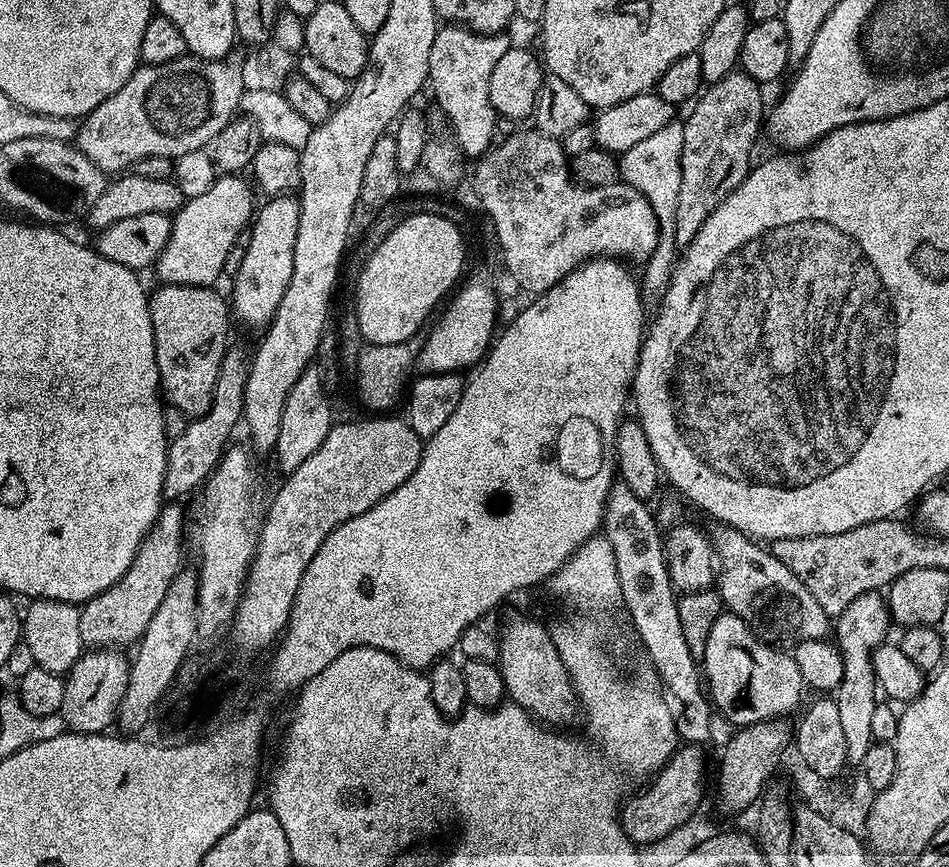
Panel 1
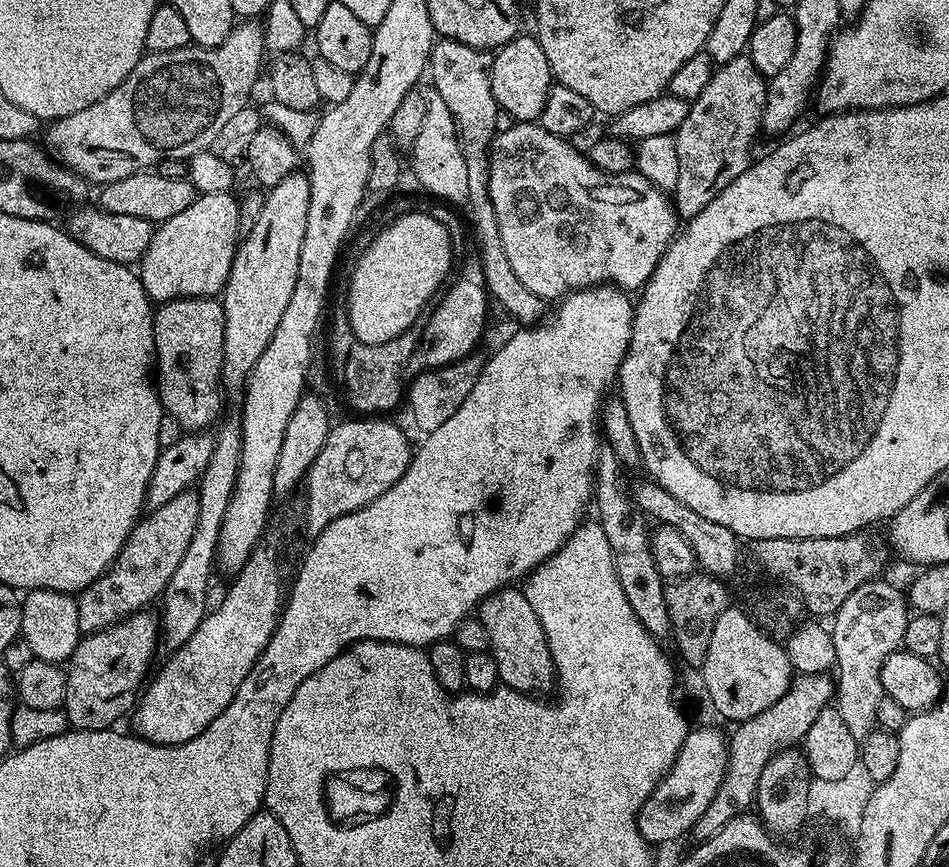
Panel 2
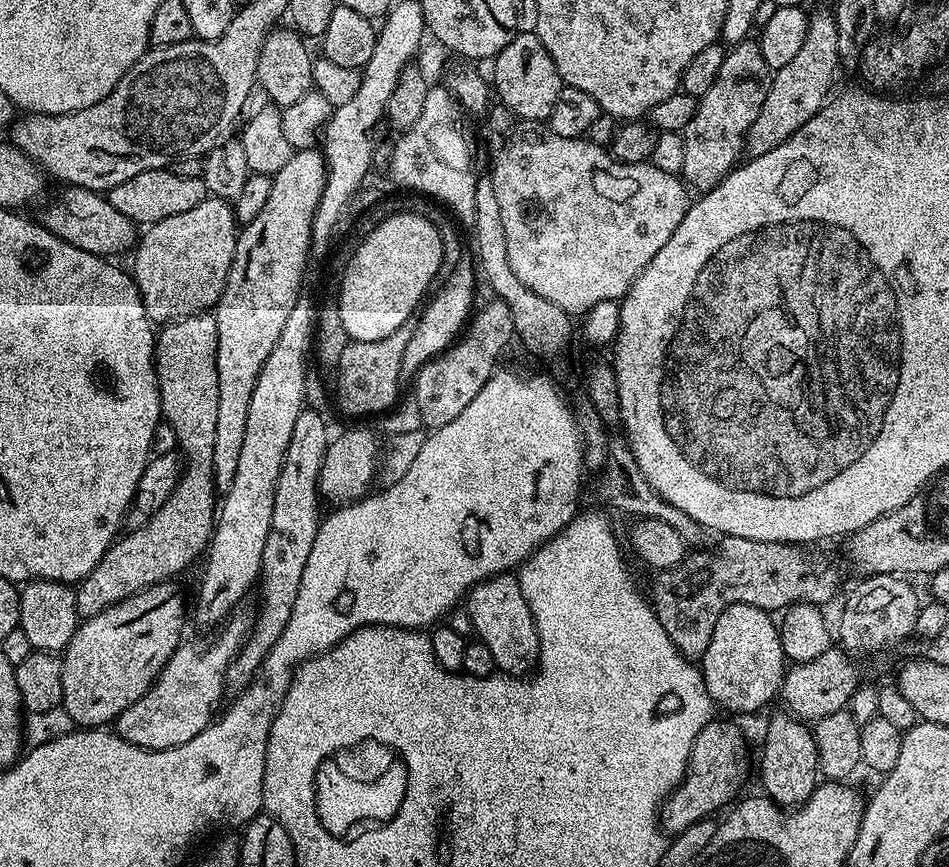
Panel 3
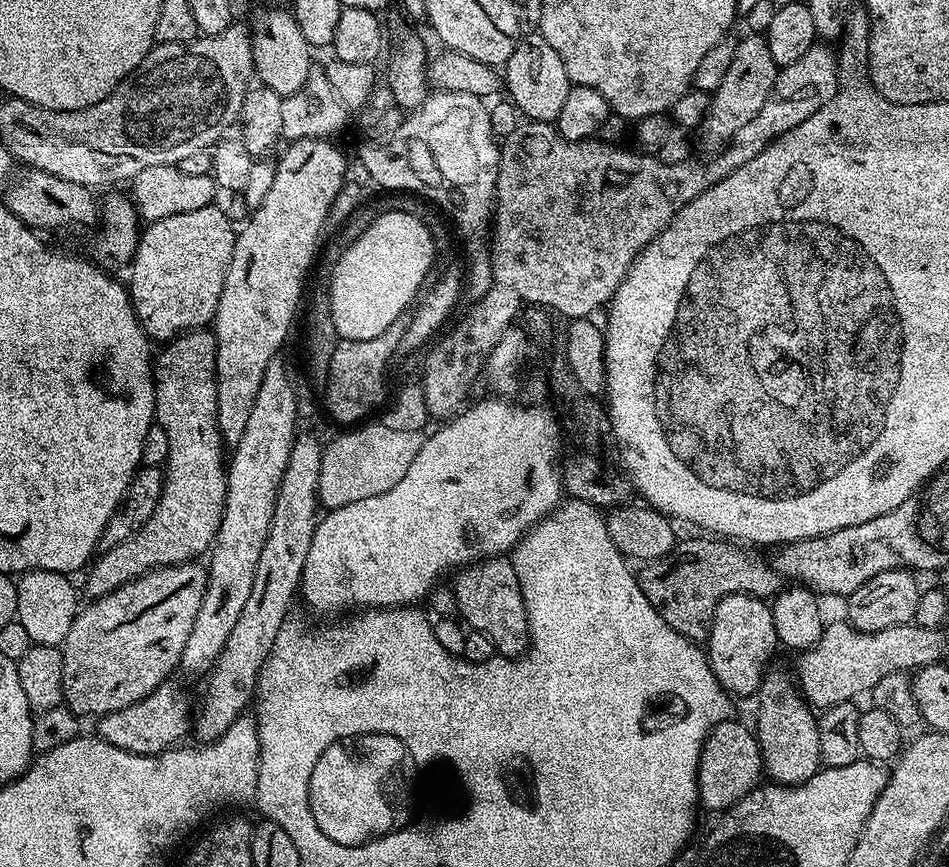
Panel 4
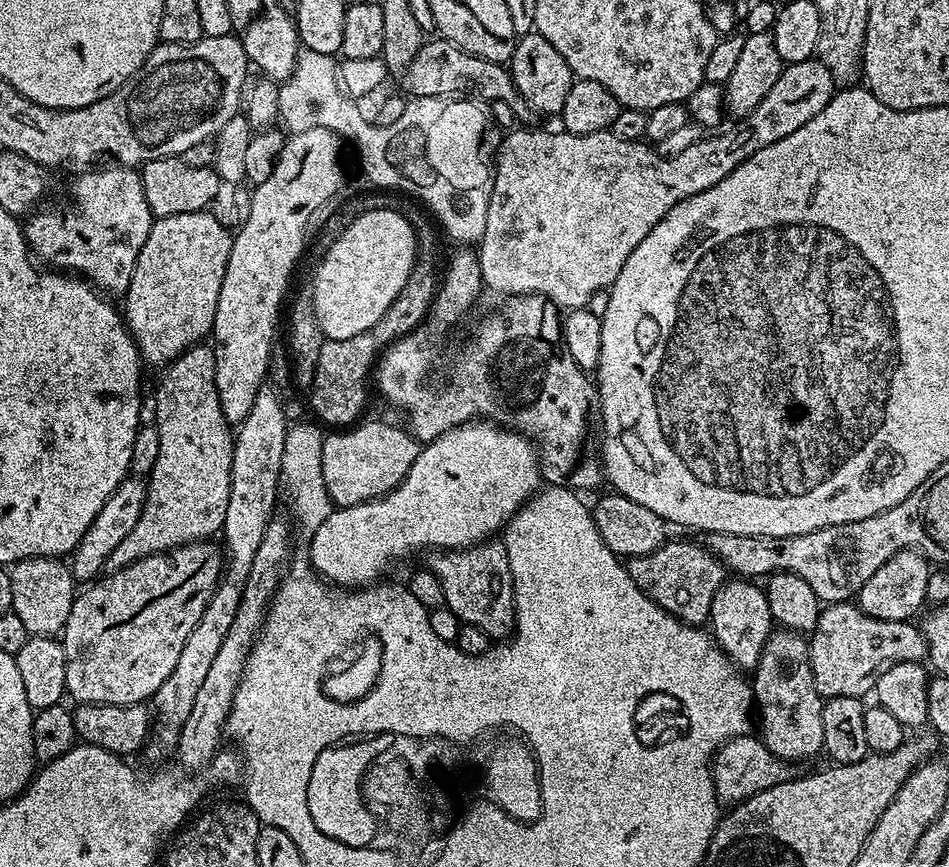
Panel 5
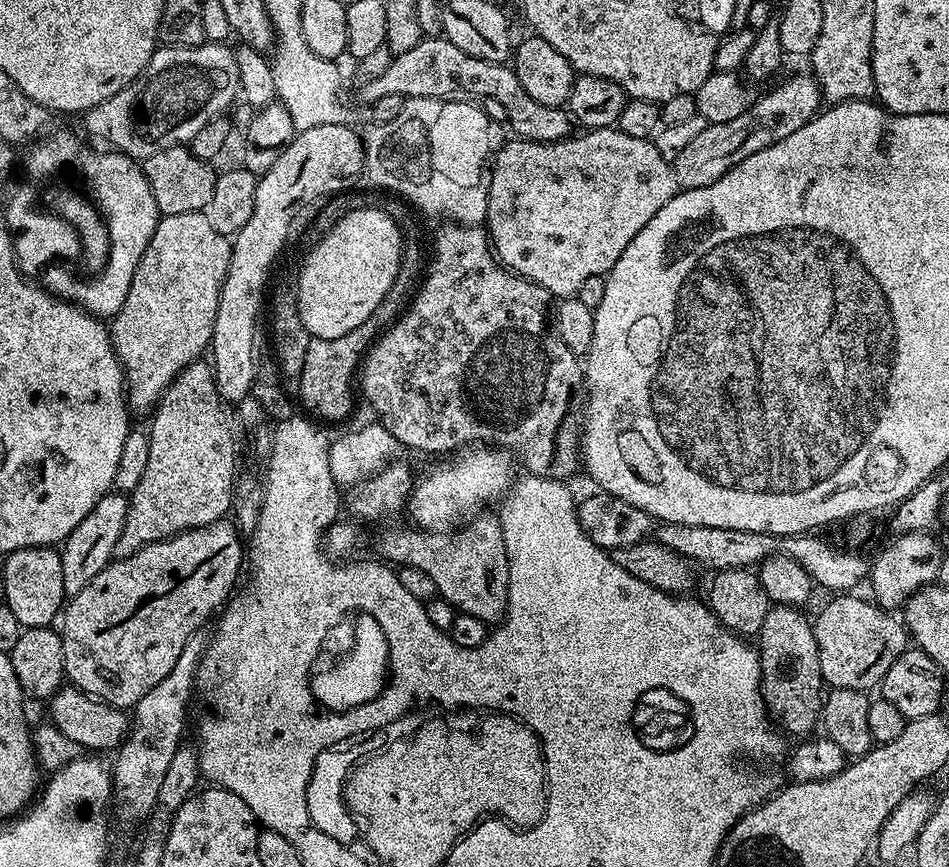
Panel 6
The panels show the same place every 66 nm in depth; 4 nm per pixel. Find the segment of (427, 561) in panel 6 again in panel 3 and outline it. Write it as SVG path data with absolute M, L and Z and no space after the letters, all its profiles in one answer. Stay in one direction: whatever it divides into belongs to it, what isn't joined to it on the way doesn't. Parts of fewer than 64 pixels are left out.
M500 573L475 584L466 597L466 607L473 633L479 643L490 646L490 654L494 654L494 662L501 673L523 677L537 667L540 658L538 630L515 575Z

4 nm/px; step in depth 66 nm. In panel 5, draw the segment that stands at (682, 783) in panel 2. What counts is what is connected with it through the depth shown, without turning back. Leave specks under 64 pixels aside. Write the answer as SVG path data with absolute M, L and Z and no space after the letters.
M756 734L735 736L726 740L716 751L712 761L712 781L716 798L724 806L735 806L743 800L749 800L762 790L770 790L770 786L778 786L787 780L794 780L798 775L797 765L791 760L778 758L763 740Z

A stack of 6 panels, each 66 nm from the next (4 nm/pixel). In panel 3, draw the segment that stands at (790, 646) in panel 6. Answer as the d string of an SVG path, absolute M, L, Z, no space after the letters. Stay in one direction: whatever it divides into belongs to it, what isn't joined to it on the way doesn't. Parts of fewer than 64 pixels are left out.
M787 711L780 713L768 724L764 732L764 749L760 752L760 784L763 795L785 810L795 809L810 798L816 789L820 767L818 746L813 729L803 720L797 720Z

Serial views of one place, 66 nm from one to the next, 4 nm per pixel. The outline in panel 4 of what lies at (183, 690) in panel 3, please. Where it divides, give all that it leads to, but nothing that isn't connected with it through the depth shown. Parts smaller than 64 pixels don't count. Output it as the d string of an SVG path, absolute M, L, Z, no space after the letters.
M169 678L159 684L145 700L99 717L100 739L110 742L110 746L118 746L118 750L143 756L157 756L160 752L167 752L169 748L179 745L183 741L180 739L187 732L189 735L194 720L194 704L193 701L192 704L188 701L187 694L174 681Z

